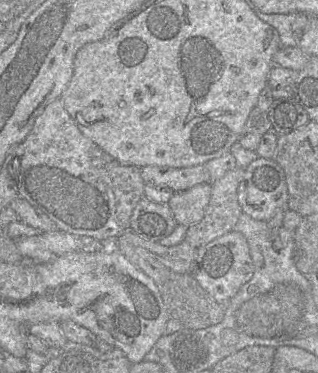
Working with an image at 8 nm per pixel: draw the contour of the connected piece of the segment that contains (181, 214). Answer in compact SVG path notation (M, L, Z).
M200 183L194 187L175 192L168 202L176 222L191 226L201 221L208 206L212 184Z

